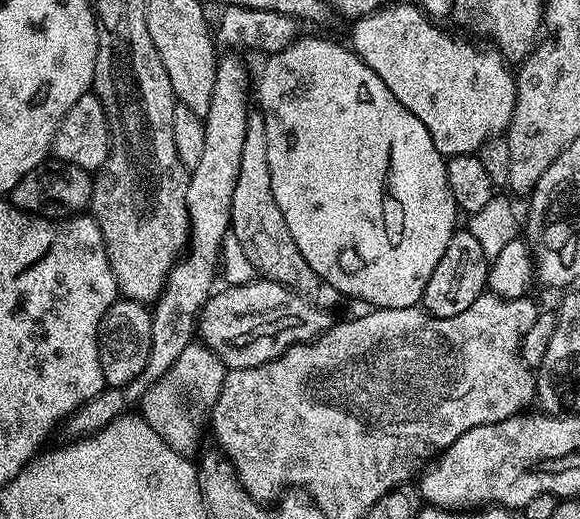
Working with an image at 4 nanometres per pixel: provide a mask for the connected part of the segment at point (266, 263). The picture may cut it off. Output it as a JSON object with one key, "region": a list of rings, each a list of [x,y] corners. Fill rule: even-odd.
{"region":[[[258,110],[248,115],[245,126],[241,170],[237,170],[237,186],[233,186],[230,231],[235,232],[246,257],[262,279],[292,288],[314,308],[335,310],[341,303],[339,291],[329,286],[329,282],[325,282],[325,278],[321,278],[321,274],[305,262],[301,250],[297,250],[297,242],[293,242],[293,234],[289,234],[289,226],[285,226],[285,217],[277,207],[277,198],[273,198],[273,178],[269,178],[269,142],[265,142],[265,122],[262,112]]]}

